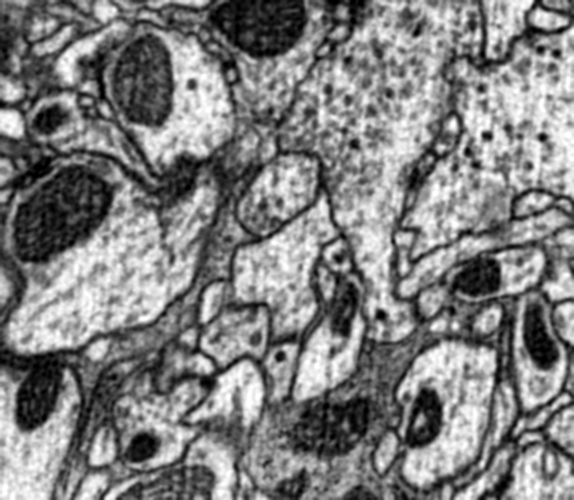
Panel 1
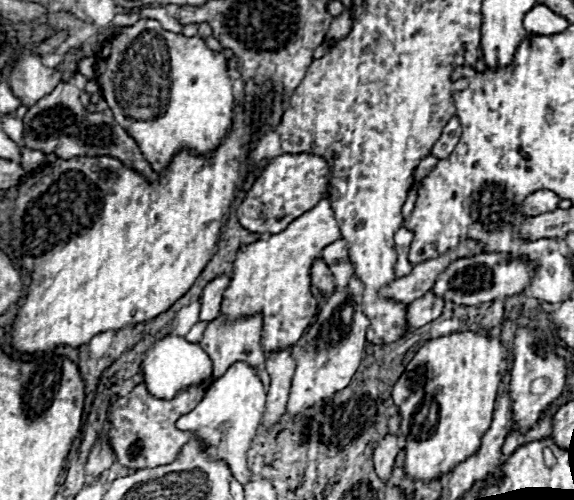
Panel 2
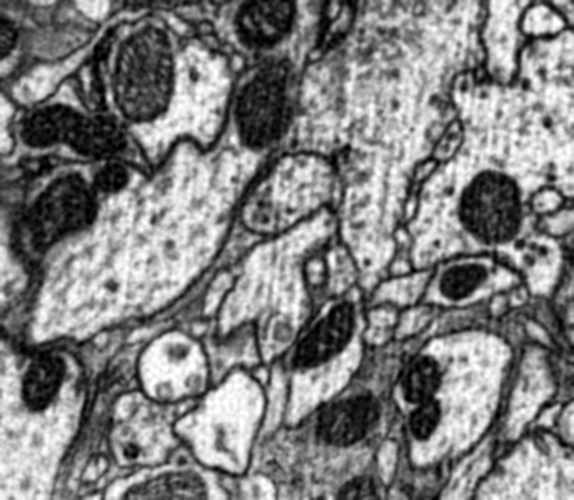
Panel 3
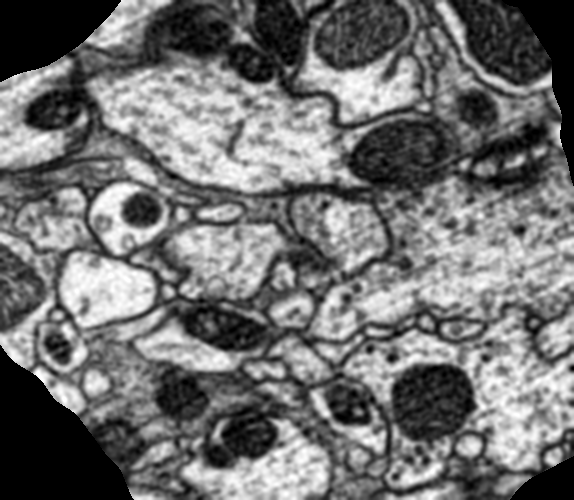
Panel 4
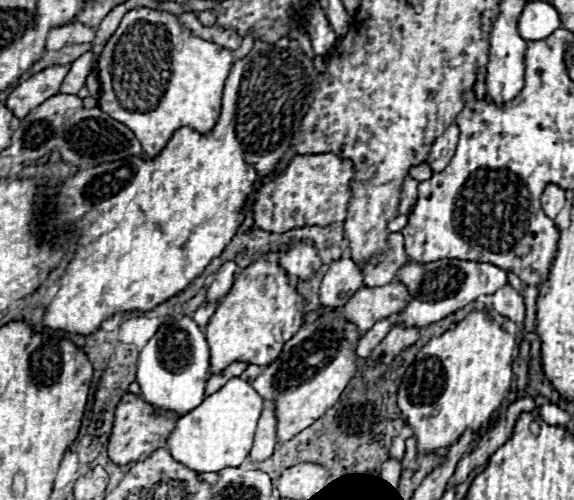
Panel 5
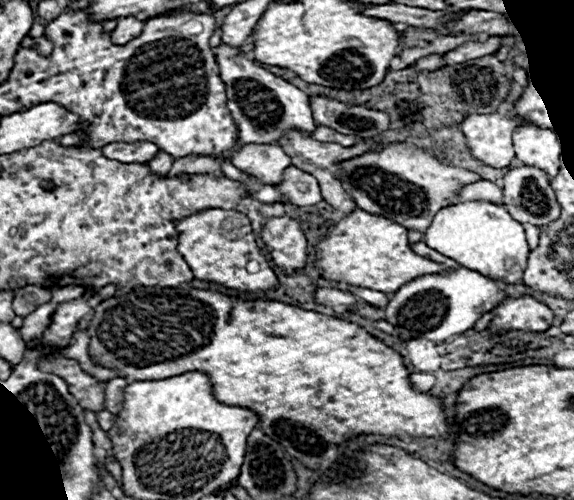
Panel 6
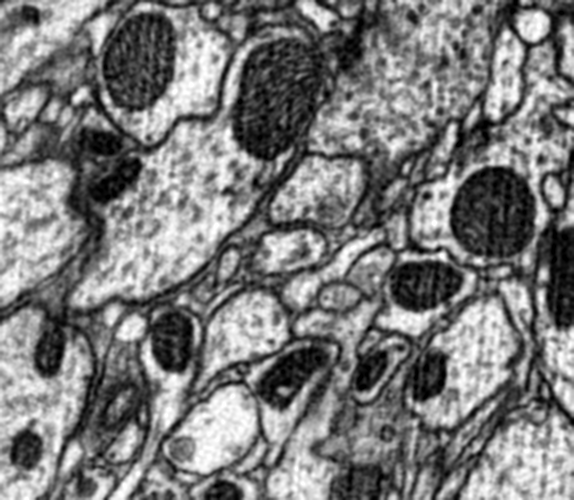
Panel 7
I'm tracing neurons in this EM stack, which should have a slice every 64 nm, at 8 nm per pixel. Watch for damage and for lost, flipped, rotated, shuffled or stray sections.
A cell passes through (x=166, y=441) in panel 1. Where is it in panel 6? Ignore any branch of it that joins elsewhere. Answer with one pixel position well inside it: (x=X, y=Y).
(x=526, y=312)

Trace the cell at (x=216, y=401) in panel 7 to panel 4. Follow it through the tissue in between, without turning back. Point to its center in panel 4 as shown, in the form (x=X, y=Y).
(x=92, y=290)

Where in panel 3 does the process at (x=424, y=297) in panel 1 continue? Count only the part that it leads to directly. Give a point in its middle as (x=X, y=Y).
(x=414, y=320)

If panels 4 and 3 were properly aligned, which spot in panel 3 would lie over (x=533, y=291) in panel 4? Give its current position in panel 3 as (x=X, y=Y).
(x=453, y=64)

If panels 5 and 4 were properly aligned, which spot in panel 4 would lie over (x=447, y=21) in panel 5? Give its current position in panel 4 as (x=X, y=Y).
(x=566, y=262)

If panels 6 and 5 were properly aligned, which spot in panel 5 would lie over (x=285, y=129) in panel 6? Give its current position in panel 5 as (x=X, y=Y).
(x=398, y=299)

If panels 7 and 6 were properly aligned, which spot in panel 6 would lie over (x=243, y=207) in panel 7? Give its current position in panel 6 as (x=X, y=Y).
(x=266, y=308)

